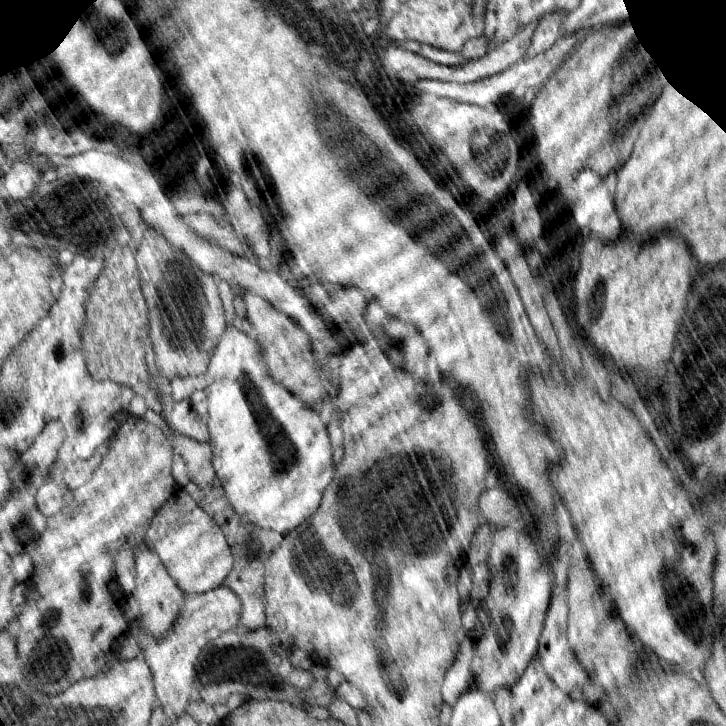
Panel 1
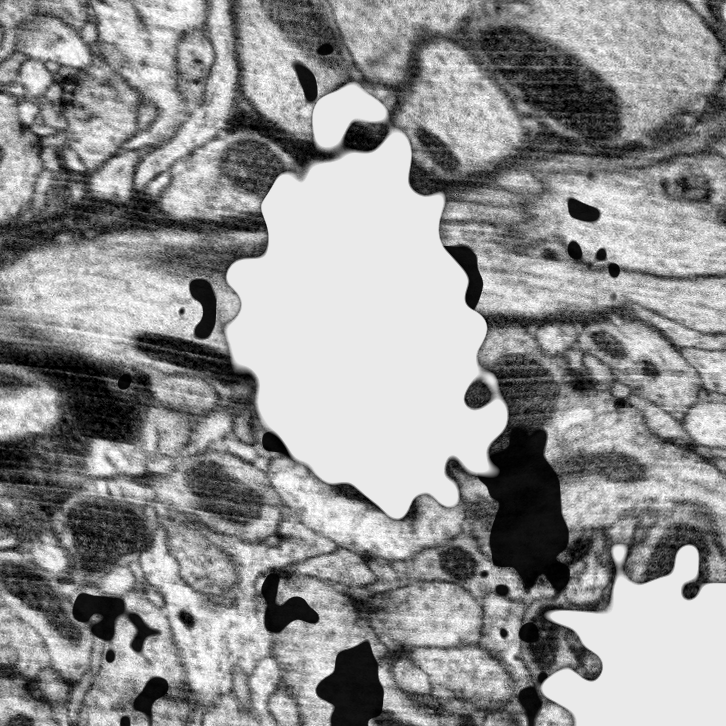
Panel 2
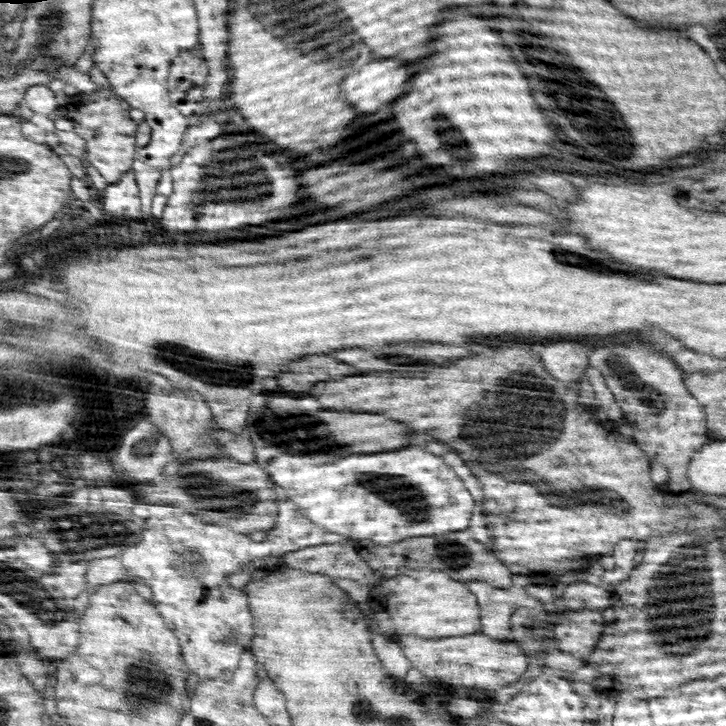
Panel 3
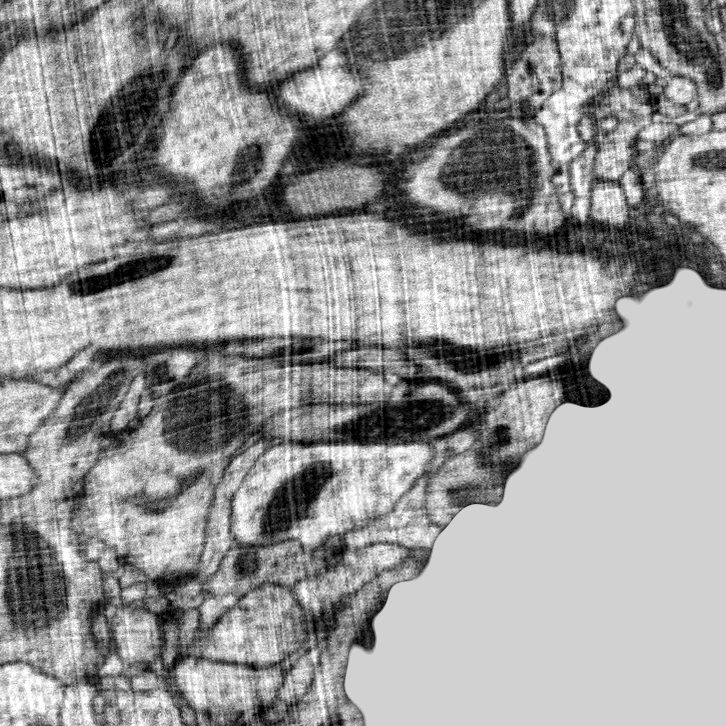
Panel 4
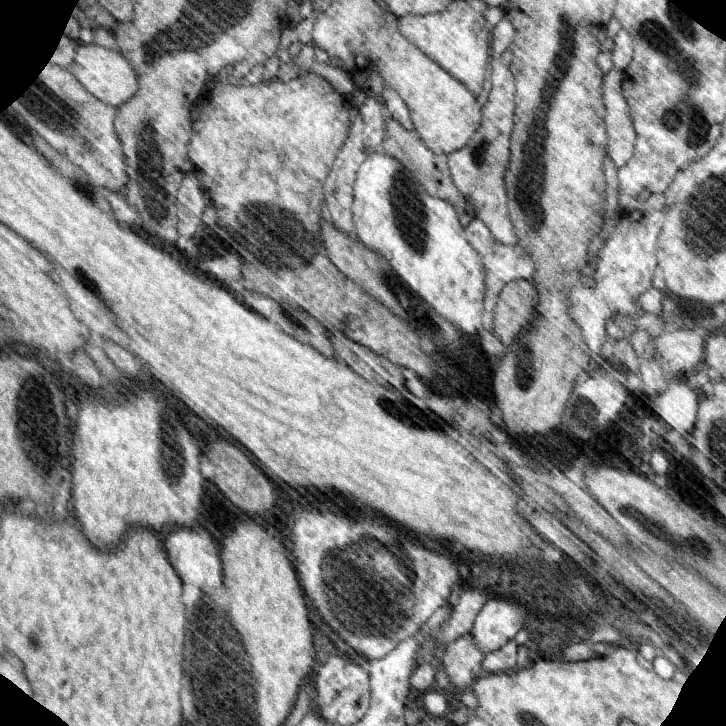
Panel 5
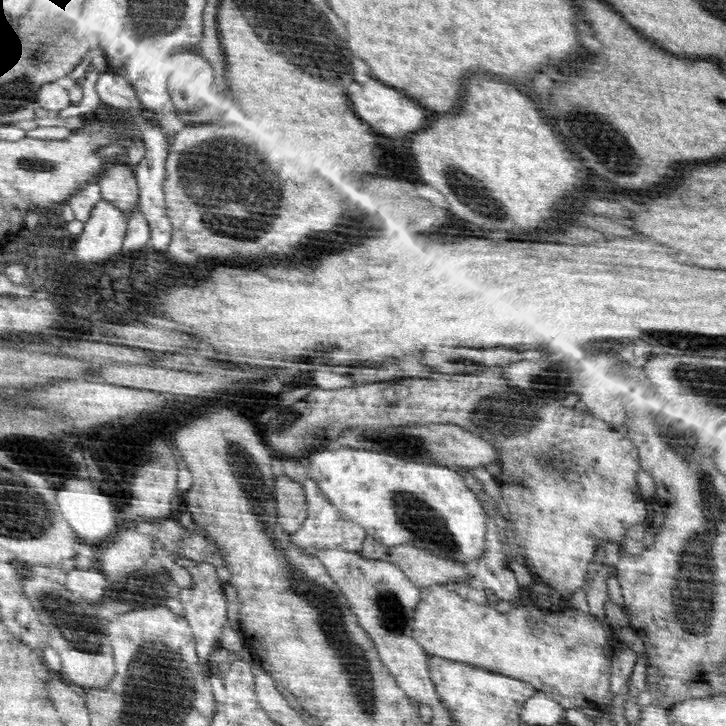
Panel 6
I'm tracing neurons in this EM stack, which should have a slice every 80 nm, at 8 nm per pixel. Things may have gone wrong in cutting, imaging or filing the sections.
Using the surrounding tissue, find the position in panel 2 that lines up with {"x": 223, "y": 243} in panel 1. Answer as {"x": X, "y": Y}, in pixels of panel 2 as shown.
{"x": 187, "y": 416}

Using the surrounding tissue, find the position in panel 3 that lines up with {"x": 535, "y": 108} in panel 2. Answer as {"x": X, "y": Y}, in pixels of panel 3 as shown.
{"x": 548, "y": 101}

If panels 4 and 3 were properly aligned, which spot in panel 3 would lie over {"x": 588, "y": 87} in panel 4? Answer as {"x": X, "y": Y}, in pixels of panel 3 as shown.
{"x": 141, "y": 102}

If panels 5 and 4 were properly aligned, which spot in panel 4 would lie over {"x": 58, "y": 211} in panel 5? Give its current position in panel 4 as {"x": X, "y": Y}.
{"x": 26, "y": 334}

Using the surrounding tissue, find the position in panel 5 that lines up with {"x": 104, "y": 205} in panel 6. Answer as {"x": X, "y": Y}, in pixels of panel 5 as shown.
{"x": 489, "y": 640}

